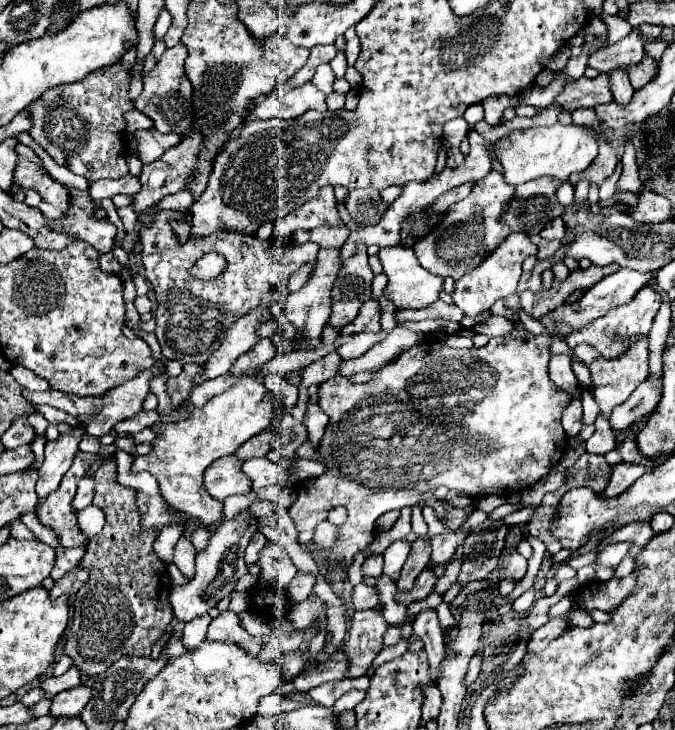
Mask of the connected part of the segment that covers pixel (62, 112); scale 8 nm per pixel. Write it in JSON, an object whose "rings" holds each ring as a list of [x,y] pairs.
{"rings":[[[113,64],[89,74],[83,82],[61,84],[47,90],[37,102],[31,104],[33,128],[31,136],[41,144],[51,158],[69,168],[71,172],[85,176],[89,182],[99,178],[121,178],[129,172],[125,150],[125,112],[135,110],[129,100],[129,68]]]}

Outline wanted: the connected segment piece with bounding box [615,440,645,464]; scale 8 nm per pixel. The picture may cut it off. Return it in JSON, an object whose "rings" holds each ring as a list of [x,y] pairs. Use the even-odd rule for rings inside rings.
{"rings":[[[625,440],[625,442],[621,442],[621,446],[617,446],[615,450],[621,454],[621,458],[623,458],[625,462],[645,464],[645,458],[641,456],[641,452],[637,452],[637,444],[635,444],[633,440]]]}

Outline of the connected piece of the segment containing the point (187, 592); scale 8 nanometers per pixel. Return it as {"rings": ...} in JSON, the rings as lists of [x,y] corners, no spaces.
{"rings":[[[241,512],[233,520],[225,522],[211,536],[207,550],[199,552],[197,558],[195,558],[195,578],[189,584],[175,586],[171,590],[171,606],[173,606],[173,614],[175,614],[177,620],[191,622],[191,620],[207,614],[211,610],[209,602],[219,602],[219,600],[223,600],[225,596],[229,596],[235,590],[237,580],[243,574],[247,574],[243,554],[245,554],[245,548],[247,548],[251,536],[255,532],[257,532],[257,520],[249,512]]]}

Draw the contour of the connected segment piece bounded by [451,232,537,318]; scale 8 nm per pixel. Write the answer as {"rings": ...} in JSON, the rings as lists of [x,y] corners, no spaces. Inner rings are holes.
{"rings":[[[513,232],[507,236],[507,240],[493,252],[485,262],[481,262],[477,268],[473,268],[465,278],[455,282],[453,290],[453,302],[463,310],[465,316],[475,318],[479,312],[489,310],[499,298],[511,296],[517,288],[517,282],[521,278],[521,264],[527,256],[537,256],[537,246],[531,242],[531,238],[523,232]]]}

